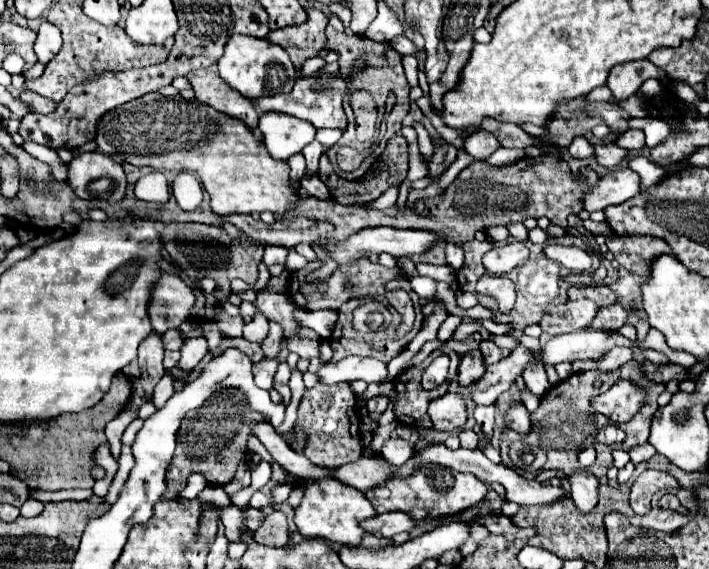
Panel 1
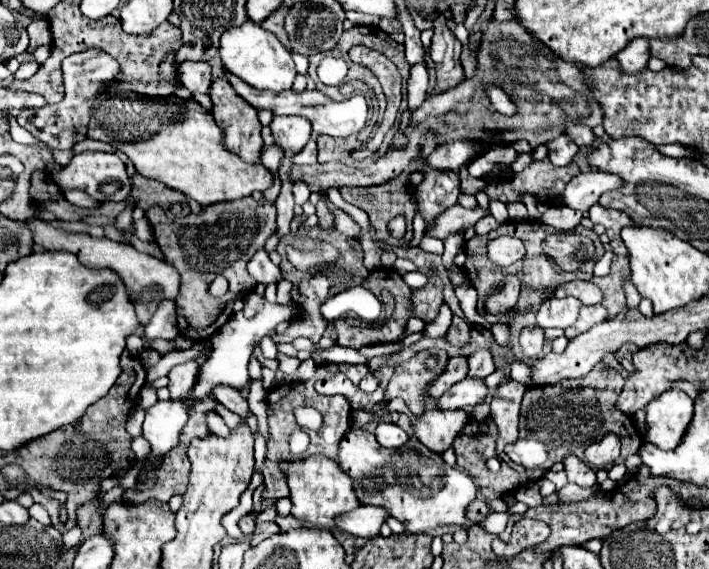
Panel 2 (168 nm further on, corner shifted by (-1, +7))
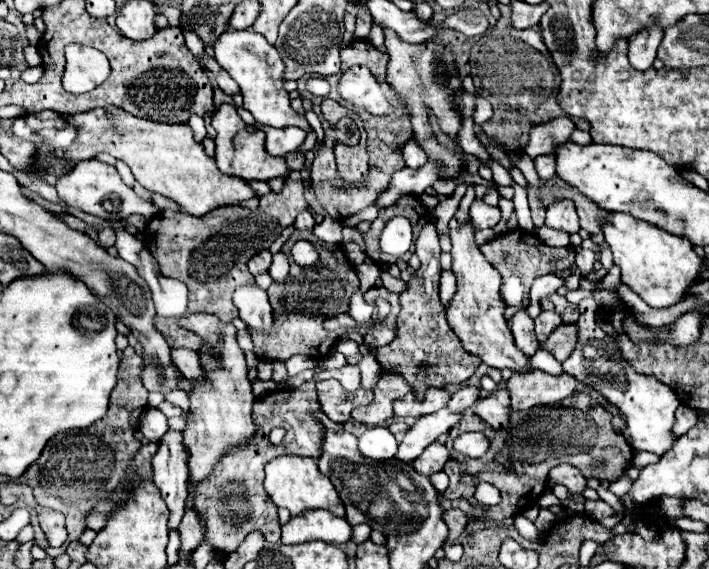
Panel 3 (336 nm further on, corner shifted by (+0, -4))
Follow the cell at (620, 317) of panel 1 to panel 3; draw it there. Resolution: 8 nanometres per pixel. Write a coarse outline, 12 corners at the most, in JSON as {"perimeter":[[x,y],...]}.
{"perimeter":[[562,324],[540,348],[558,362],[574,352],[578,326]]}

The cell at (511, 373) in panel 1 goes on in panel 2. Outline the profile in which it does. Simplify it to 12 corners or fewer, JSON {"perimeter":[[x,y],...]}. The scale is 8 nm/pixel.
{"perimeter":[[463,379],[435,409],[473,409],[487,397],[483,379]]}

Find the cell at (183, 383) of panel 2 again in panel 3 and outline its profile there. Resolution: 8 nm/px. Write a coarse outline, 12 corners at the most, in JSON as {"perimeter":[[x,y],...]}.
{"perimeter":[[168,430],[152,458],[154,484],[178,528],[188,498],[184,430]]}

